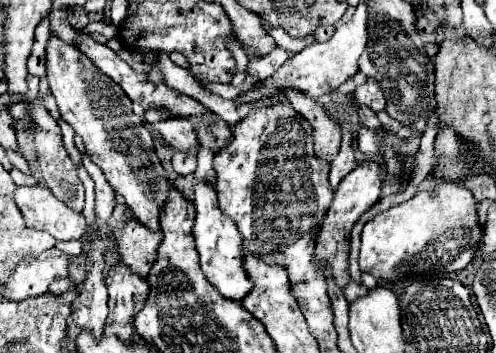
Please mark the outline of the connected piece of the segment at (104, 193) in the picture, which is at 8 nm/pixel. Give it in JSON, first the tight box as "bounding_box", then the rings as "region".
{"bounding_box":[83,155,115,221],"region":[[[83,155],[83,167],[87,169],[89,177],[95,181],[95,215],[99,221],[107,221],[115,207],[115,191],[105,181],[105,175],[101,169],[89,159],[89,155]]]}

